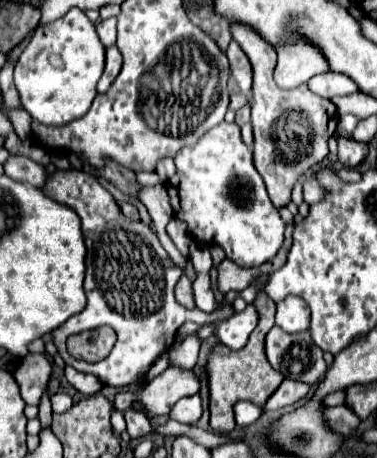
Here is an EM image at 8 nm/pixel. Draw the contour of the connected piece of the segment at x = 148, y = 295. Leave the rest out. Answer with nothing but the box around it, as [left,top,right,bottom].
[43,171,235,387]

